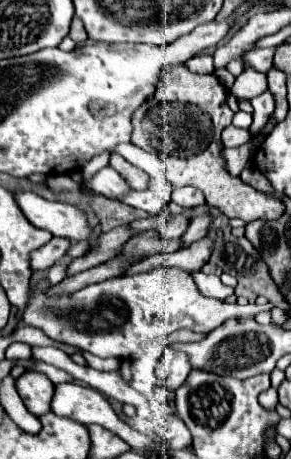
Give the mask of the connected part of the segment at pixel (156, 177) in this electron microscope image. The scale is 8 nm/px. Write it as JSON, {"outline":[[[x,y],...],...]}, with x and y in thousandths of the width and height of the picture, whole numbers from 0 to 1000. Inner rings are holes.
{"outline":[[[450,309],[395,318],[388,331],[402,331],[409,340],[430,340],[436,353],[491,366],[505,375],[505,383],[512,383],[505,414],[443,418],[436,427],[416,431],[416,440],[423,444],[471,444],[478,458],[505,458],[526,471],[553,466],[567,458],[574,440],[588,436],[588,410],[595,410],[574,379],[567,379],[567,370],[560,370],[560,353],[540,340],[471,322]]]}

